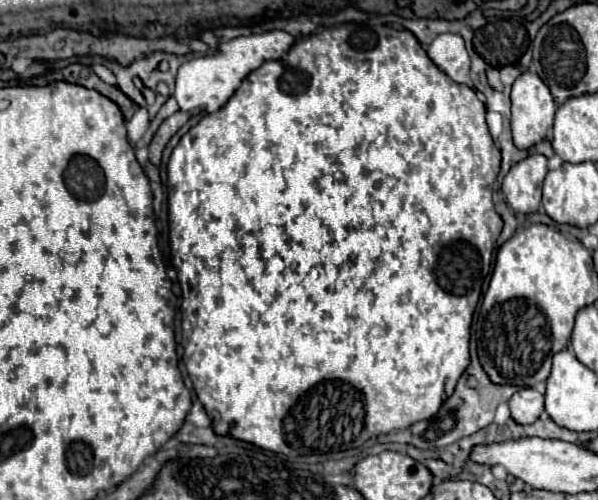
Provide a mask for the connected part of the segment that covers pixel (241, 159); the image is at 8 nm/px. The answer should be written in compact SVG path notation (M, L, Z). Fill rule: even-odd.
M345 23L345 25L339 25L339 27L325 29L317 35L307 35L307 37L299 39L289 49L289 53L285 53L281 59L265 61L259 69L251 71L243 79L243 85L233 93L231 101L227 101L227 105L223 105L223 109L205 115L195 127L191 127L181 137L179 145L173 149L171 159L167 163L168 180L166 186L169 189L167 193L169 221L157 217L155 227L157 227L157 233L159 233L157 241L159 241L159 251L161 251L161 257L163 257L165 273L171 279L171 283L173 283L171 289L177 297L175 311L181 311L183 361L185 361L187 373L193 381L193 387L197 391L197 397L199 397L199 401L203 403L207 415L213 421L213 431L217 435L231 435L235 439L253 443L253 445L269 449L273 453L283 453L283 455L295 457L295 455L329 453L329 451L343 451L343 449L361 447L367 439L371 439L379 433L389 433L393 429L401 429L405 425L413 425L421 419L433 417L439 411L445 397L449 397L453 393L457 379L461 377L461 373L469 365L471 319L473 319L473 311L477 307L479 295L481 295L483 279L489 273L493 245L495 245L495 241L501 233L501 227L503 227L503 221L497 215L497 211L493 207L493 199L491 199L493 183L495 183L495 177L499 173L499 163L501 163L501 153L495 147L495 143L493 143L493 139L487 131L485 105L483 105L483 101L477 99L475 89L451 81L451 77L447 77L447 73L437 69L437 65L427 57L425 49L421 47L421 43L415 39L415 35L411 31L407 31L407 29L397 31L389 25Z

